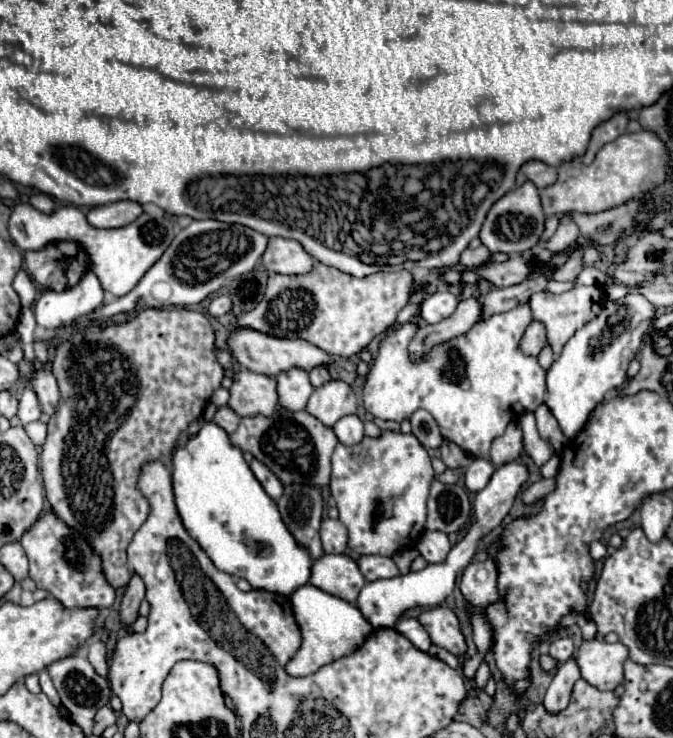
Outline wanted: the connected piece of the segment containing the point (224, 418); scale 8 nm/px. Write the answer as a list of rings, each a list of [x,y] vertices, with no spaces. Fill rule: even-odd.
[[[221,407],[221,409],[215,413],[215,423],[217,423],[221,429],[225,429],[229,435],[239,427],[239,421],[241,421],[241,419],[235,415],[233,409]]]

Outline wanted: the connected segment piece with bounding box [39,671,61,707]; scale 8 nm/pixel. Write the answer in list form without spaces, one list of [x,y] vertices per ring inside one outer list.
[[[41,671],[39,673],[39,679],[41,679],[41,689],[43,689],[43,693],[49,697],[49,701],[53,703],[53,705],[61,705],[61,701],[59,701],[59,695],[57,695],[57,691],[55,691],[55,687],[53,687],[53,681],[51,681],[51,677],[49,677],[49,673],[47,671]]]

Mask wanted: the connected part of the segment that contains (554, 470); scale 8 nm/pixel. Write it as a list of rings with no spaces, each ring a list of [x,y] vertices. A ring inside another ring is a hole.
[[[553,455],[551,459],[540,468],[541,476],[544,478],[555,477],[558,473],[559,465],[560,458],[557,455]]]

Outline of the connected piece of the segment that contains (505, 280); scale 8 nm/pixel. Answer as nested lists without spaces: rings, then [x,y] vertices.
[[[511,255],[509,261],[505,263],[487,263],[477,269],[477,273],[491,281],[495,287],[511,287],[517,283],[523,283],[531,275],[531,265],[523,261],[521,255]]]

